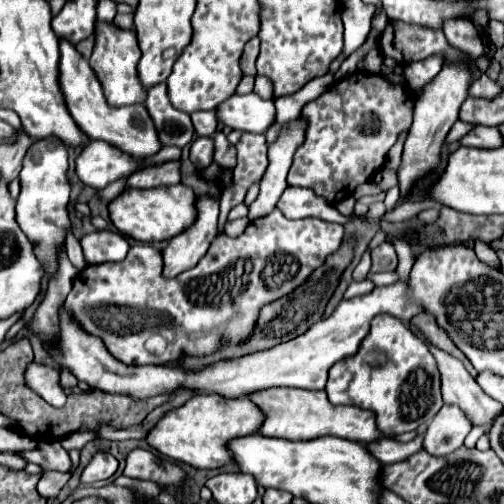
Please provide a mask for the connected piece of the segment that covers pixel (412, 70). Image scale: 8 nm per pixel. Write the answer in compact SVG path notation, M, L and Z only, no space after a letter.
M429 56L421 62L411 62L403 66L403 76L407 78L407 86L411 90L421 90L427 80L433 80L435 74L439 74L439 68L443 68L441 56Z

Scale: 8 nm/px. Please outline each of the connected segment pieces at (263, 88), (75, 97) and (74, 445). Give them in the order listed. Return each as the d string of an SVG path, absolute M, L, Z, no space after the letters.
M255 76L255 94L261 98L273 98L273 84L267 76Z
M61 40L59 84L65 94L65 102L67 102L67 108L73 116L73 120L93 140L103 140L131 156L139 156L139 158L155 156L163 148L145 104L131 104L131 106L119 106L119 108L109 106L95 72L89 68L89 62L85 58L81 58L79 52L75 50L75 46L71 46L65 40Z
M94 432L72 433L60 439L60 443L67 451L72 449L81 450L85 444L97 438Z

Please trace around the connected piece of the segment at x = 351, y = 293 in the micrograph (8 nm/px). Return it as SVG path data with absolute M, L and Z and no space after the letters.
M368 280L362 282L353 281L344 293L344 299L351 299L359 295L368 294L375 288L375 285Z

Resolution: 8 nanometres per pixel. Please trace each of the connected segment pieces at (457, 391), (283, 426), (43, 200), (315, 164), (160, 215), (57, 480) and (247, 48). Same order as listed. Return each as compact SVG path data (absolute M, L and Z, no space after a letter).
M433 346L429 348L435 354L437 364L439 364L441 384L443 384L441 392L443 392L445 404L455 404L463 408L463 412L467 412L467 418L471 420L473 426L491 424L495 416L501 414L503 406L481 390L477 380L465 370L465 366L457 358Z
M269 388L249 396L263 412L265 422L259 430L263 436L287 438L287 440L315 440L315 436L339 436L355 442L375 442L385 438L375 424L375 414L357 406L335 406L321 390L299 390L299 388Z
M45 138L37 140L25 160L23 160L23 170L19 174L21 180L21 194L17 198L17 224L23 228L25 236L33 242L35 256L41 262L43 272L51 280L57 270L59 270L59 250L65 246L67 232L71 232L71 218L69 218L69 184L65 178L65 172L69 168L69 154L67 148L63 148L63 142L57 138Z
M355 74L347 78L345 86L335 86L333 90L327 90L313 102L305 104L301 110L301 116L307 122L305 142L295 150L293 164L287 174L289 186L301 186L311 188L317 196L323 196L329 204L337 204L345 198L349 198L355 188L363 182L367 182L383 164L389 148L395 144L399 132L407 130L411 126L413 116L413 104L415 98L409 92L407 86L391 86L383 76L379 74Z
M175 184L167 188L151 188L151 190L127 190L121 192L109 204L111 220L117 230L139 242L163 242L171 240L179 232L187 230L197 220L197 196L191 186Z
M47 472L45 476L41 476L37 490L43 498L55 498L59 494L59 490L69 482L69 472Z
M258 36L250 39L244 46L244 51L240 60L241 70L243 75L255 76L257 75L256 70L256 59L259 55L260 40Z

